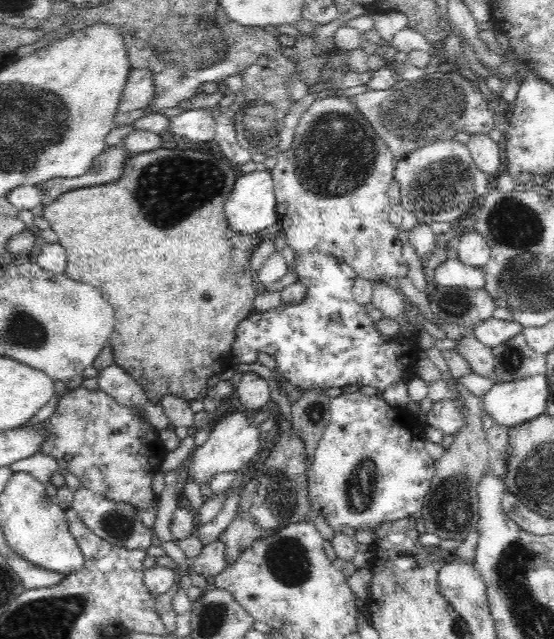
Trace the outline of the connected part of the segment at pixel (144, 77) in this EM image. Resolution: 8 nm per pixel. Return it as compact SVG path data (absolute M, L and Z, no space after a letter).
M150 66L132 68L129 72L118 106L119 113L129 113L147 108L153 101L153 72Z

